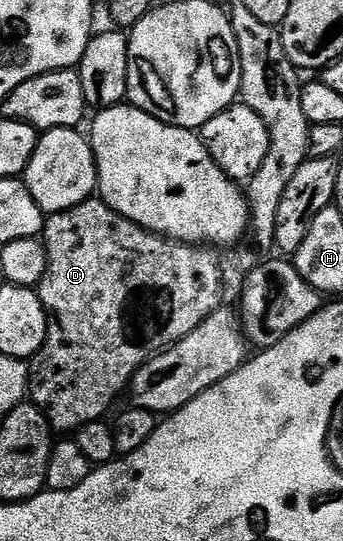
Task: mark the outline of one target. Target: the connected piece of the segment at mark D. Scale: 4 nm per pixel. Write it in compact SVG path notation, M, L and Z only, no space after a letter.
M91 196L86 201L76 204L59 214L47 217L44 227L44 245L46 247L46 275L42 277L36 289L42 307L46 309L46 343L42 350L34 355L29 363L30 381L28 383L28 398L45 416L47 423L55 431L70 430L77 432L89 422L97 422L102 413L114 402L114 397L122 389L131 385L134 373L156 354L162 353L168 346L173 346L184 336L188 336L214 310L219 309L222 298L222 266L213 249L205 246L192 246L185 242L172 242L161 234L153 234L150 230L138 226L132 220L120 216L114 209L106 205L101 197Z

